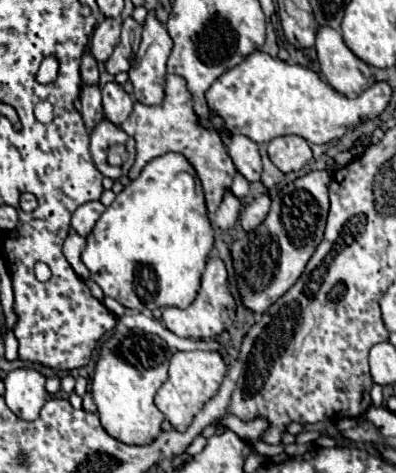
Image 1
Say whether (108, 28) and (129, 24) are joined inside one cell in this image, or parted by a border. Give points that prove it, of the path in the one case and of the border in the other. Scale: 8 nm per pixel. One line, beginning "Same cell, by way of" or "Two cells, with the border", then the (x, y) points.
Two cells, with the border (102, 64), (107, 62), (107, 59), (113, 54), (115, 47), (118, 45), (122, 29), (121, 21)

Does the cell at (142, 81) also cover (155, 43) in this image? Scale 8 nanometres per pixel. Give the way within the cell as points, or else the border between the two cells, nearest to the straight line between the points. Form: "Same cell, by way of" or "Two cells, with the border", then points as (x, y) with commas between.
Same cell, by way of (148, 78), (150, 70)

